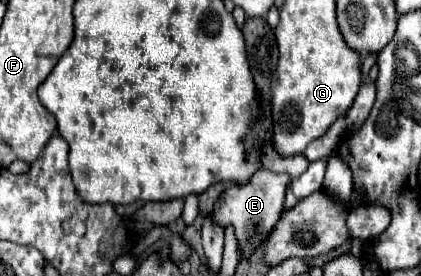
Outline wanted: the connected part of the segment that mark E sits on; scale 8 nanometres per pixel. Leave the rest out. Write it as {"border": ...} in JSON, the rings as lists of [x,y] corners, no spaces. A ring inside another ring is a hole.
{"border":[[[263,168],[257,170],[247,184],[233,184],[231,182],[225,186],[223,194],[219,196],[219,200],[213,208],[213,218],[223,228],[229,224],[235,226],[239,250],[243,254],[249,254],[251,250],[261,250],[261,242],[265,242],[265,238],[273,230],[275,222],[279,220],[287,186],[289,186],[287,174],[275,174],[275,172],[269,172]]]}

